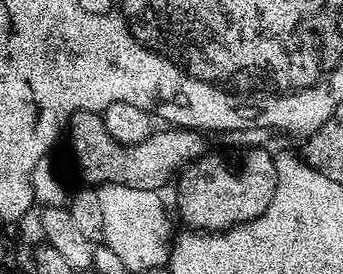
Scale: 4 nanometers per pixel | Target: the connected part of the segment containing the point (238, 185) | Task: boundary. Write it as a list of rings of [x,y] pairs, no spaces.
[[[258,146],[235,151],[232,156],[221,156],[211,151],[183,168],[178,184],[178,212],[187,229],[196,232],[224,232],[238,224],[247,224],[260,218],[276,194],[278,165],[273,155],[269,156]]]

